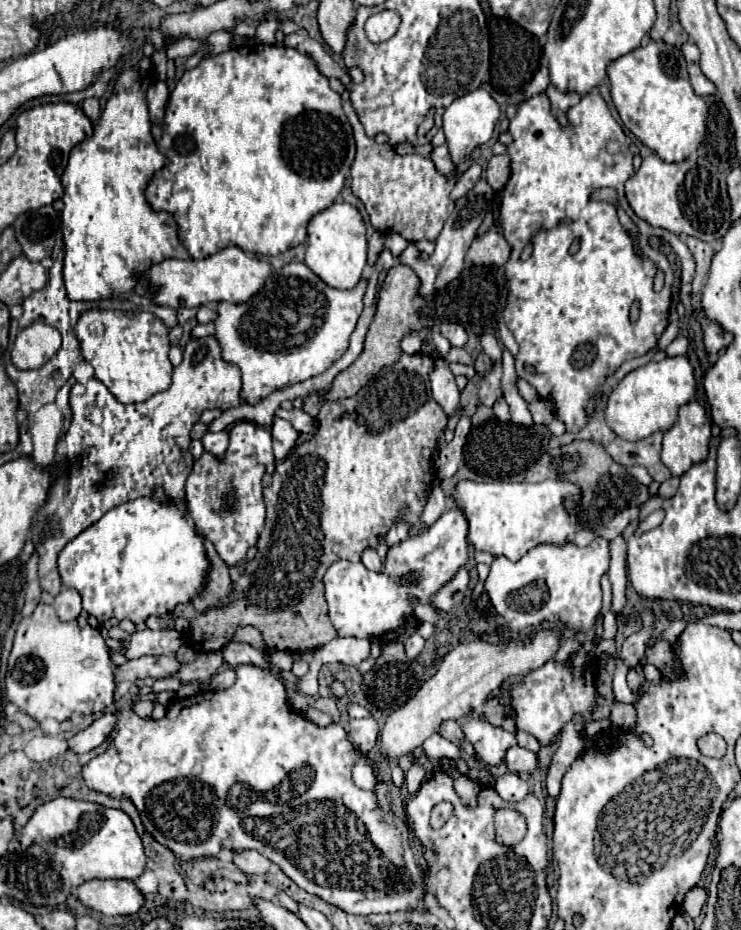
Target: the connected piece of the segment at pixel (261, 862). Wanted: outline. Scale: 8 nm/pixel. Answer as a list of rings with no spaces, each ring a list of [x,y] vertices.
[[[257,850],[233,852],[233,862],[247,874],[267,874],[271,868],[271,860],[259,854]]]

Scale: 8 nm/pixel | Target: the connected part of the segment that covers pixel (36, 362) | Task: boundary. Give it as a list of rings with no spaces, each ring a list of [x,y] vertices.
[[[35,322],[17,334],[15,346],[11,350],[11,362],[19,370],[41,368],[59,350],[59,344],[61,336],[55,328]]]

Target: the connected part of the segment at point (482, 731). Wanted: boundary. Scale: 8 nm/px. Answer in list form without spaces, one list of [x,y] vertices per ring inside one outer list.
[[[471,714],[461,728],[465,732],[465,738],[473,744],[475,754],[487,764],[499,764],[503,760],[503,752],[507,752],[511,744],[517,744],[511,732],[497,728],[475,714]]]

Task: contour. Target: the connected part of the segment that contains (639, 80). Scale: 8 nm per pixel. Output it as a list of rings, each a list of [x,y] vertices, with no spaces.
[[[649,40],[645,46],[639,46],[637,50],[611,62],[607,74],[611,80],[611,98],[623,126],[629,128],[661,160],[683,162],[699,148],[707,128],[707,104],[689,84],[681,50]]]

